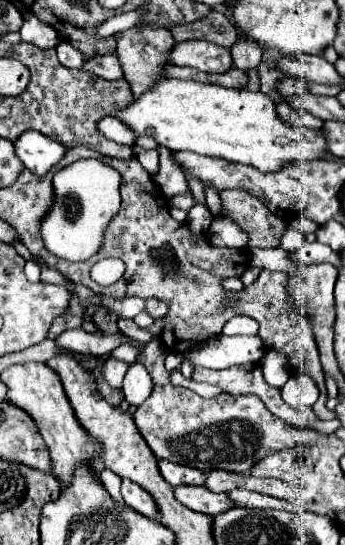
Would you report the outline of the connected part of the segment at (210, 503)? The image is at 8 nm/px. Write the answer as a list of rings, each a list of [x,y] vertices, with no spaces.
[[[191,485],[175,487],[175,497],[191,511],[205,515],[219,515],[233,507],[233,501],[229,501],[225,493],[213,493],[207,487],[191,487]]]

